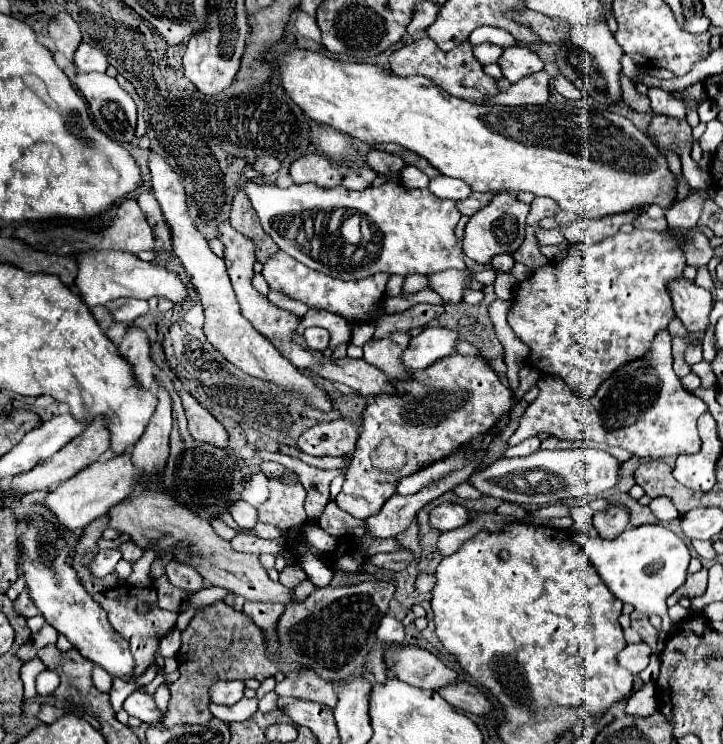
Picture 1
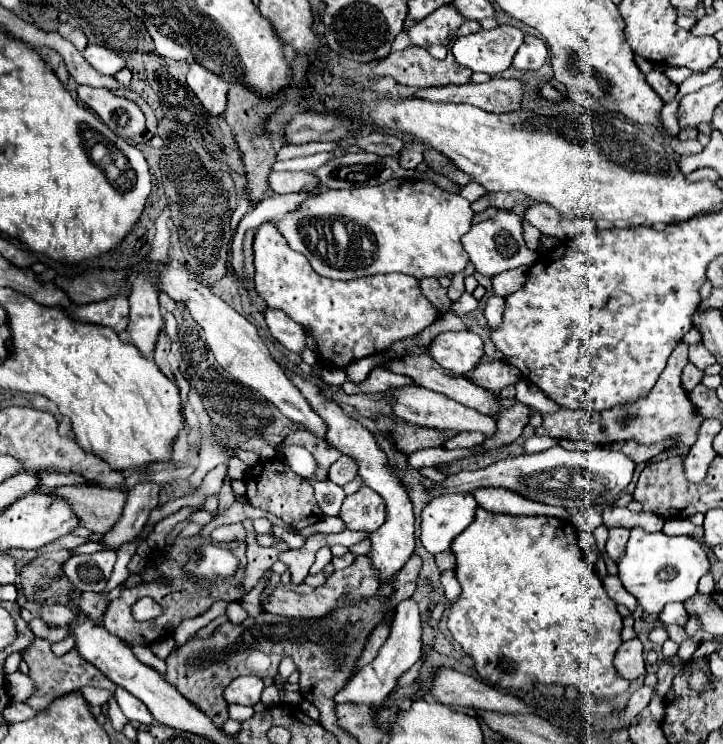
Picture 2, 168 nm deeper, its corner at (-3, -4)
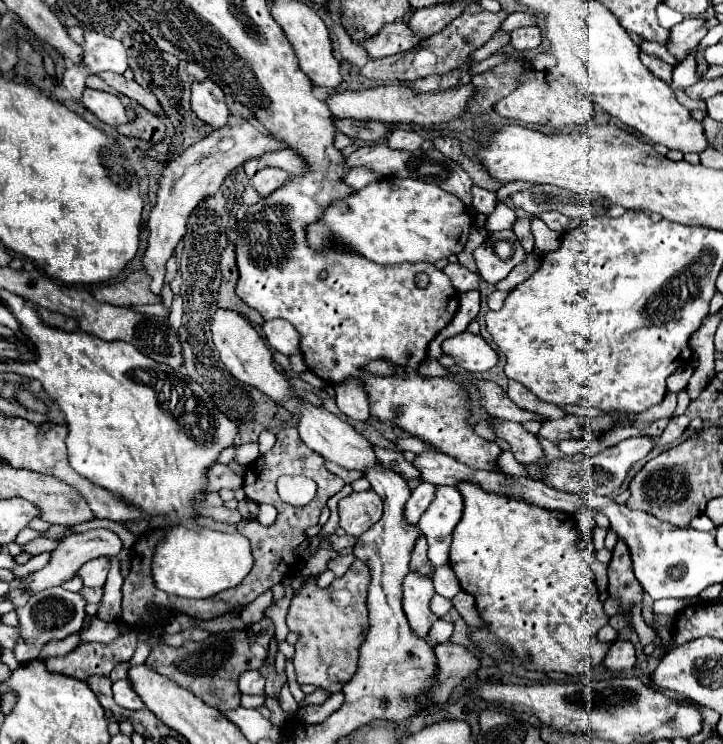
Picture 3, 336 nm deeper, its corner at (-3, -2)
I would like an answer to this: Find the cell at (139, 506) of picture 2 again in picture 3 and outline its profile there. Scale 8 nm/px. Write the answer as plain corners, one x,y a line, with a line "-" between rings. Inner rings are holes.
90,529
86,533
76,533
64,541
60,541
58,549
52,553
52,559
50,563
42,569
42,571
36,571
30,575
32,583
28,585
28,591
30,593
38,593
38,591
44,591
44,589
50,589
50,587
58,587
62,585
64,581
72,579
74,573
90,559
94,557
102,557
102,555
108,555
108,557
114,557
118,555
122,549
122,541
114,535
114,531
110,529

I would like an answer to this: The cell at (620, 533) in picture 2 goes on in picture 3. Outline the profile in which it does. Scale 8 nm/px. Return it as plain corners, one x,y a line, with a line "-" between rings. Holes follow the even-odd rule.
620,539
614,547
614,555
608,565
608,593
624,603
624,613
630,613
630,603
642,601
642,587
632,573
628,547

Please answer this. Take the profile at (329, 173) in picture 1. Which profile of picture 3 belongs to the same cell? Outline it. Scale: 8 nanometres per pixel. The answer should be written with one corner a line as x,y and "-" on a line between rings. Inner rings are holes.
266,167
266,169
260,169
252,179
250,183
256,187
256,191
266,197
268,193
280,189
280,185
286,185
286,181
290,181
290,173
284,173
284,169
274,169
274,167

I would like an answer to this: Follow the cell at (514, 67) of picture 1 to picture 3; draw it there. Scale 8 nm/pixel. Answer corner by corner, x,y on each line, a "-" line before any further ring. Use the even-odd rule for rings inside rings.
522,27
516,29
510,37
510,45
516,51
528,51
528,49
536,49
540,45
540,29
538,27

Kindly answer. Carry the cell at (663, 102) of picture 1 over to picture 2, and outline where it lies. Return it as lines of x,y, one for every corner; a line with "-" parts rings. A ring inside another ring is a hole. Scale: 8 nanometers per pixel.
652,69
652,71
646,75
646,79
648,79
648,85
650,85
664,101
674,99
674,95
676,95
676,91
678,91
678,85
674,85
674,83
666,77
666,73

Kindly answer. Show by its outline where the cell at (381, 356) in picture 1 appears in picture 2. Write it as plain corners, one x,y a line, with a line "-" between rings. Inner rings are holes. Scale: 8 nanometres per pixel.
418,355
418,357
404,357
400,359
400,363
396,363
396,367
390,367
392,373
402,373
402,375
408,375
412,377
420,387
426,387
426,389
432,389
436,393
442,393
454,401
460,401
464,403
466,407
472,407
484,415
496,415
500,411
500,395
494,395
492,391
472,383
466,375
452,375
452,371
440,367
430,355

